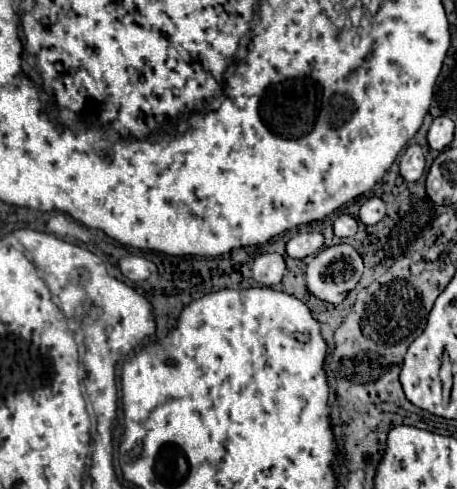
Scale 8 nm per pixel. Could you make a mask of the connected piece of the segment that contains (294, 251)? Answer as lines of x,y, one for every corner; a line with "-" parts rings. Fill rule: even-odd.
319,232
297,234
287,242
287,256
305,260
305,258
317,254
321,250
321,246
323,246
323,236

